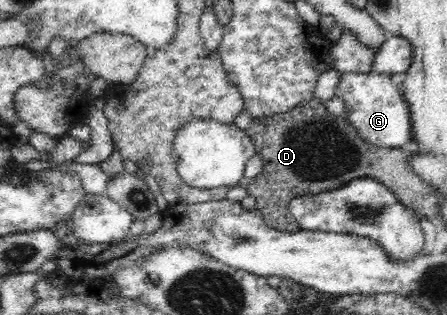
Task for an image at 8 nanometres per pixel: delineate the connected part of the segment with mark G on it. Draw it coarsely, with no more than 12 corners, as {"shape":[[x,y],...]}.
{"shape":[[341,72],[334,96],[360,138],[410,146],[411,118],[388,74]]}

